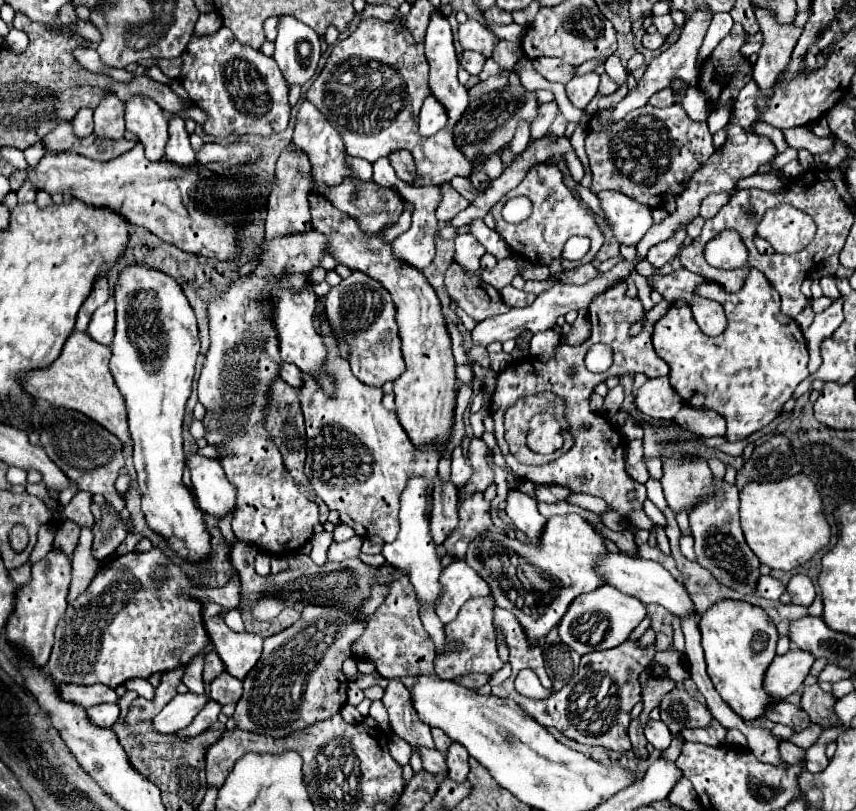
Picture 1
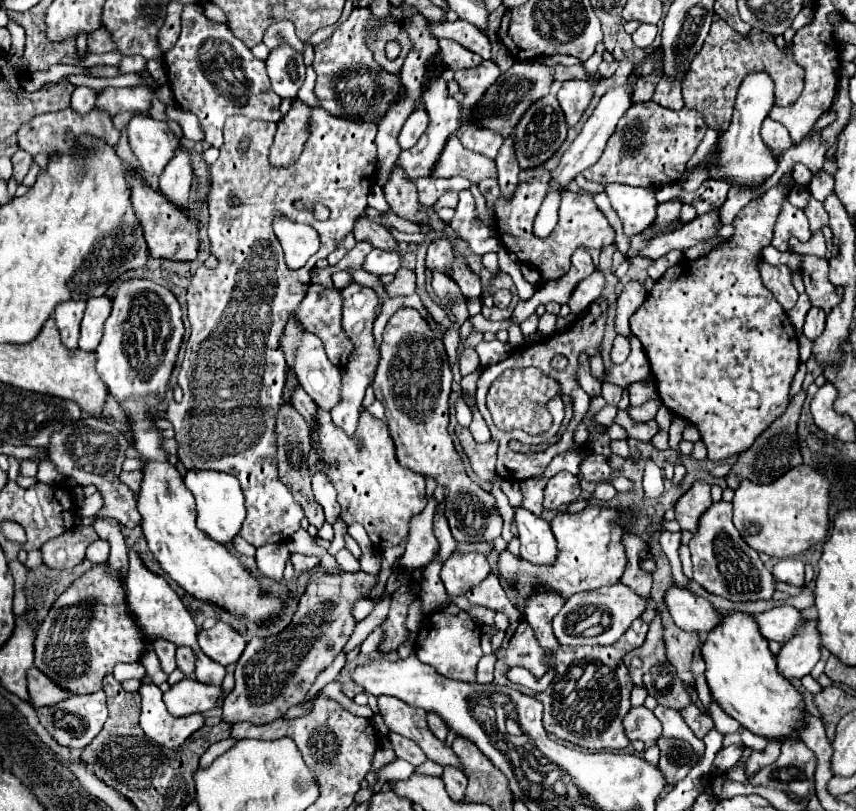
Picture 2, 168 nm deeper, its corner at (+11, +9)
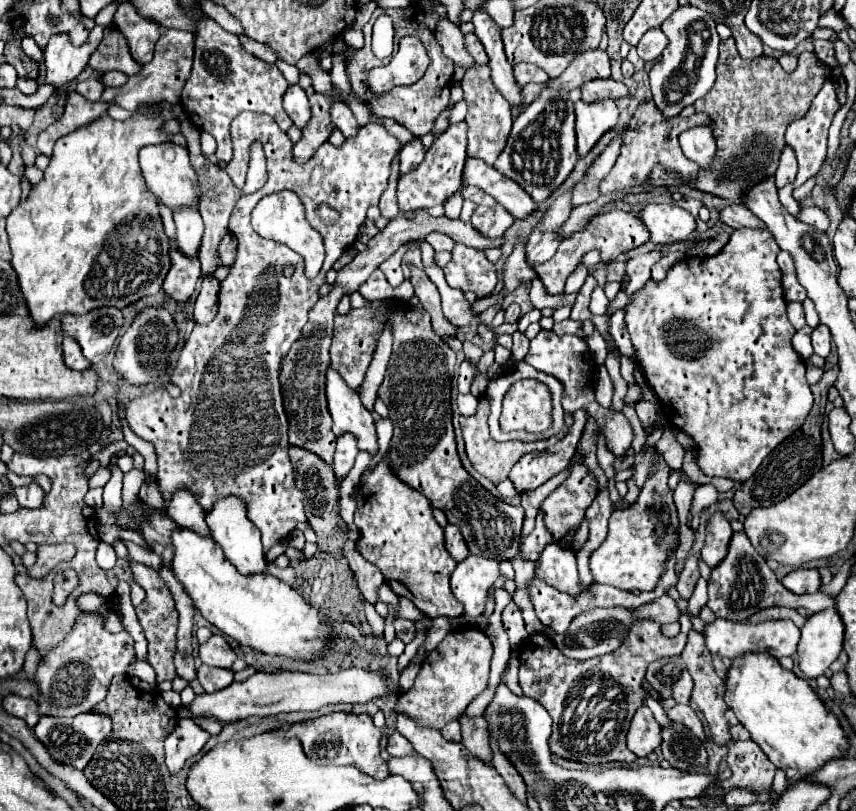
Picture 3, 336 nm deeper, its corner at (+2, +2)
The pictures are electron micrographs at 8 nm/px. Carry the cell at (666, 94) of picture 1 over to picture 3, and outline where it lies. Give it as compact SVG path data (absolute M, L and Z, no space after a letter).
M591 80L581 86L583 100L585 102L599 102L599 100L617 100L621 96L627 96L627 88L623 82L615 80Z

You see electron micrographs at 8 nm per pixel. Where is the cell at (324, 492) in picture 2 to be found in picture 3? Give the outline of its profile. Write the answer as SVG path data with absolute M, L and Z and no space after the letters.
M347 540L347 544L345 544L345 558L347 558L351 570L353 570L355 576L357 576L357 586L359 586L363 598L365 598L369 604L375 606L375 604L379 602L377 592L379 592L379 588L381 588L381 584L383 584L383 574L381 574L381 570L379 570L375 564L367 562L367 560L355 550L355 542L351 542L351 540Z

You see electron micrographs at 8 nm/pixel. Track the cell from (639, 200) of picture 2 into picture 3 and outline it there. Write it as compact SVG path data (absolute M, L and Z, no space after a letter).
M645 204L641 220L651 232L651 242L655 244L689 240L697 228L695 218L687 210L671 204Z

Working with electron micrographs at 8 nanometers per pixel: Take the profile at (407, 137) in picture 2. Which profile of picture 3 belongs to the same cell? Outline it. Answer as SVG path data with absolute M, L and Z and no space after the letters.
M419 138L415 142L405 144L399 154L399 176L415 170L423 162L423 158L425 158L425 152L423 152L423 144Z

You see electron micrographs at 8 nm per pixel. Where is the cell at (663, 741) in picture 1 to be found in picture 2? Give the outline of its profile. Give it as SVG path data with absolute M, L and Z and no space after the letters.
M634 707L634 709L630 709L630 713L624 717L624 729L626 729L626 735L628 735L630 741L640 739L646 745L656 743L658 737L662 735L660 721L646 707Z

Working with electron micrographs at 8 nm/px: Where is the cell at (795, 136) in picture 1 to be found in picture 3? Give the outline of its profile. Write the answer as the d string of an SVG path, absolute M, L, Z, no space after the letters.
M787 146L783 150L783 156L781 156L781 162L779 162L779 168L777 168L777 174L775 174L775 186L777 190L781 190L783 186L791 184L797 176L797 160L795 160L795 154L791 152L791 148Z

